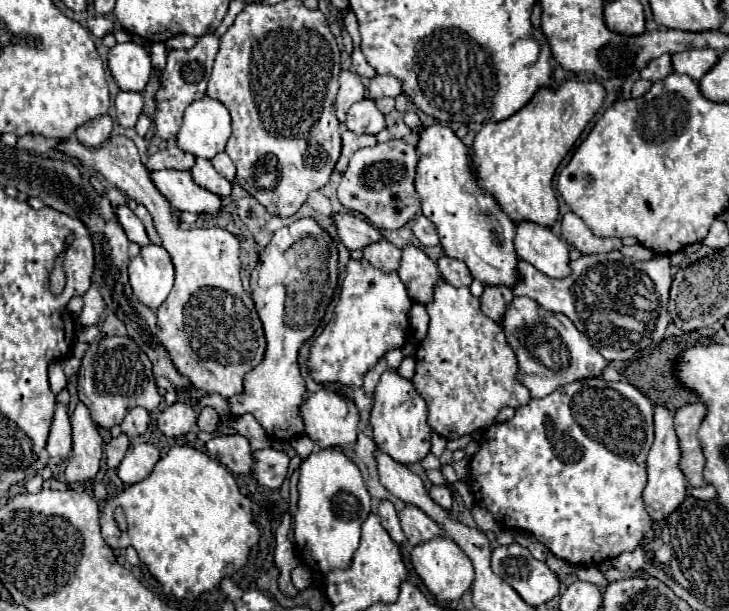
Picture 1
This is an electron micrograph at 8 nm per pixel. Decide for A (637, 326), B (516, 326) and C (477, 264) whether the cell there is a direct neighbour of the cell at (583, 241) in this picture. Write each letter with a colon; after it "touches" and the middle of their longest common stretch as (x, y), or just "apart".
A: touches (598, 252)
B: apart
C: apart

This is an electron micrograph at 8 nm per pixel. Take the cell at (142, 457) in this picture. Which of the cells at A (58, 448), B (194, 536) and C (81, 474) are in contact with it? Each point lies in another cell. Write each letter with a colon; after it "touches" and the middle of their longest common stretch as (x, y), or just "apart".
A: apart
B: touches (148, 474)
C: apart

